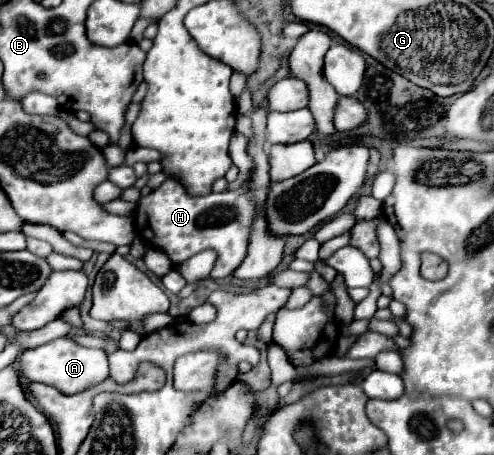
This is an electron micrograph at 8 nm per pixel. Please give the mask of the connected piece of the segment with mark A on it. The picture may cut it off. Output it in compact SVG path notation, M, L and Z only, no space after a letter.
M58 338L38 348L26 350L20 360L20 374L32 382L50 384L64 394L76 394L104 382L110 376L110 370L104 352L96 348L84 348L70 338Z

